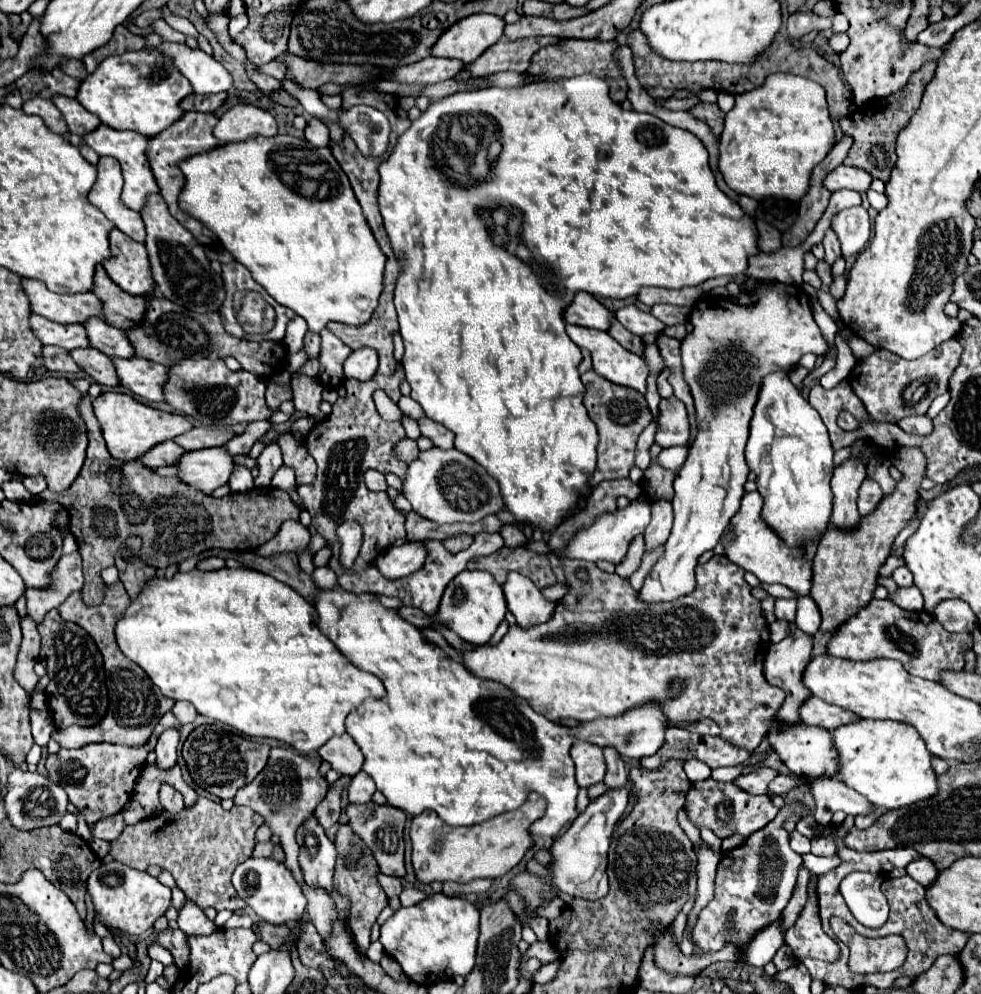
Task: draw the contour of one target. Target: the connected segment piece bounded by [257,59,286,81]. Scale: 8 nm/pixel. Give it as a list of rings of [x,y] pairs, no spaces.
[[[274,59],[273,61],[264,64],[260,67],[257,67],[257,71],[263,71],[263,73],[265,73],[265,70],[271,70],[271,76],[275,77],[279,81],[285,79],[286,75],[285,63],[281,63],[281,61],[277,61],[277,59]]]

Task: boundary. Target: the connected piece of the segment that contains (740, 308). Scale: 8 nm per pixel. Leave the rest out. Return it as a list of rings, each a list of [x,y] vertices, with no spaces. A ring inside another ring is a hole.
[[[747,277],[745,289],[753,297],[757,297],[753,305],[737,305],[729,297],[699,299],[689,317],[693,323],[693,331],[681,341],[683,377],[695,401],[699,433],[693,445],[689,447],[689,455],[683,469],[675,477],[673,529],[665,543],[665,553],[653,565],[645,579],[645,585],[639,591],[643,601],[673,601],[681,595],[691,593],[695,589],[697,557],[709,549],[715,549],[731,517],[739,511],[739,503],[745,493],[743,485],[749,475],[749,467],[745,463],[745,443],[749,437],[749,421],[753,415],[753,405],[757,403],[757,395],[761,391],[763,377],[775,371],[791,371],[799,363],[799,359],[809,351],[817,351],[817,355],[827,353],[827,343],[813,319],[809,297],[799,285],[787,285],[779,281],[757,281],[755,277]]]

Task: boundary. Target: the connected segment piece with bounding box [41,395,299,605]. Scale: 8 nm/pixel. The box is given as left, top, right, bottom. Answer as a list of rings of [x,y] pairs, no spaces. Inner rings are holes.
[[[83,395],[79,415],[87,425],[89,439],[85,465],[67,491],[43,491],[41,499],[57,501],[69,511],[69,529],[77,539],[79,555],[83,557],[85,585],[81,595],[87,605],[99,605],[103,601],[105,583],[101,579],[101,571],[113,565],[117,547],[131,535],[141,537],[143,541],[139,551],[139,559],[143,559],[143,563],[155,569],[167,569],[169,565],[177,565],[203,549],[221,547],[231,551],[253,551],[269,541],[283,521],[299,519],[297,507],[293,507],[291,497],[281,489],[251,489],[247,493],[229,493],[217,499],[179,483],[175,477],[157,477],[139,461],[117,461],[105,447],[89,395]]]

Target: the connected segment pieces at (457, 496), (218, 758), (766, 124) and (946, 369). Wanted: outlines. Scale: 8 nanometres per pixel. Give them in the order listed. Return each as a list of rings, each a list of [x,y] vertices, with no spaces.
[[[431,447],[429,451],[421,451],[419,457],[407,465],[401,493],[411,503],[415,513],[435,523],[475,523],[485,515],[503,509],[497,481],[489,477],[479,463],[457,449],[443,451]]]
[[[225,723],[199,725],[183,743],[183,759],[193,781],[219,799],[233,799],[243,785],[251,783],[257,777],[257,773],[265,767],[267,757],[267,743],[251,741],[249,737],[235,731],[233,727],[227,727]]]
[[[775,73],[765,79],[763,87],[735,95],[735,107],[725,115],[725,129],[719,139],[719,171],[735,193],[749,195],[757,201],[763,201],[767,197],[799,201],[807,193],[813,167],[827,155],[833,145],[835,133],[823,87],[797,75]]]
[[[957,337],[947,339],[947,343],[941,343],[935,347],[935,351],[929,351],[927,355],[919,359],[903,359],[895,353],[889,353],[885,349],[877,349],[873,355],[867,359],[857,361],[853,371],[849,373],[847,381],[851,383],[855,395],[863,401],[867,413],[875,421],[887,421],[887,423],[897,423],[903,417],[909,415],[925,415],[931,401],[945,393],[947,381],[955,367],[959,365],[961,359],[961,343]]]

